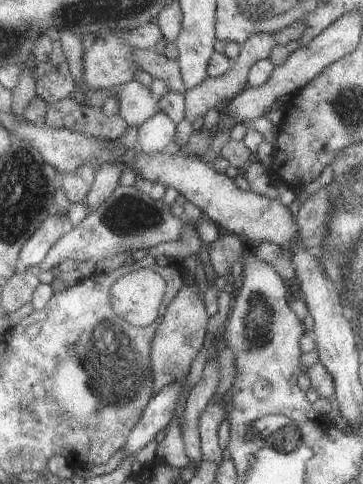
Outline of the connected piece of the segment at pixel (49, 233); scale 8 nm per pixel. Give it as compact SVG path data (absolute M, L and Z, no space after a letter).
M56 214L44 218L44 222L40 222L40 226L22 244L16 262L16 272L28 272L28 268L42 262L48 250L56 244L56 240L70 230L70 224L64 218L58 218Z

